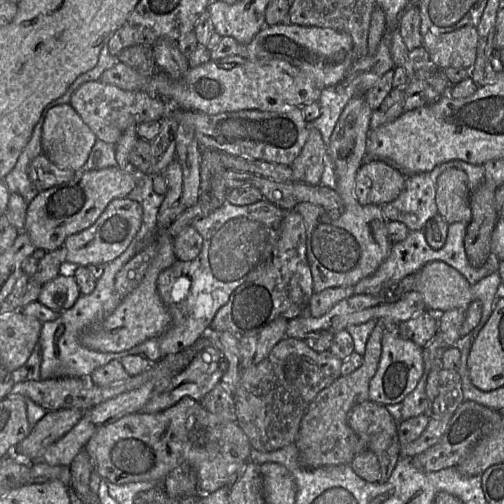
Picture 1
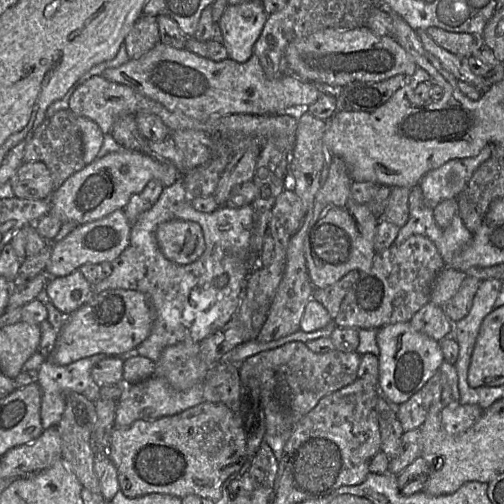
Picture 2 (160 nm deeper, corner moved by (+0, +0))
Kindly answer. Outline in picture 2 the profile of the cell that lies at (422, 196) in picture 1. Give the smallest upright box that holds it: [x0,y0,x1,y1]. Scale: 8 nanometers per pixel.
[420,145,492,208]

